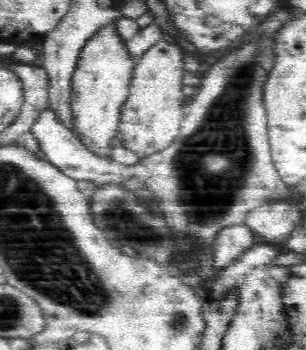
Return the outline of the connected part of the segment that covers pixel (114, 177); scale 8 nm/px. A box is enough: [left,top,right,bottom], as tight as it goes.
[31,31,286,302]

